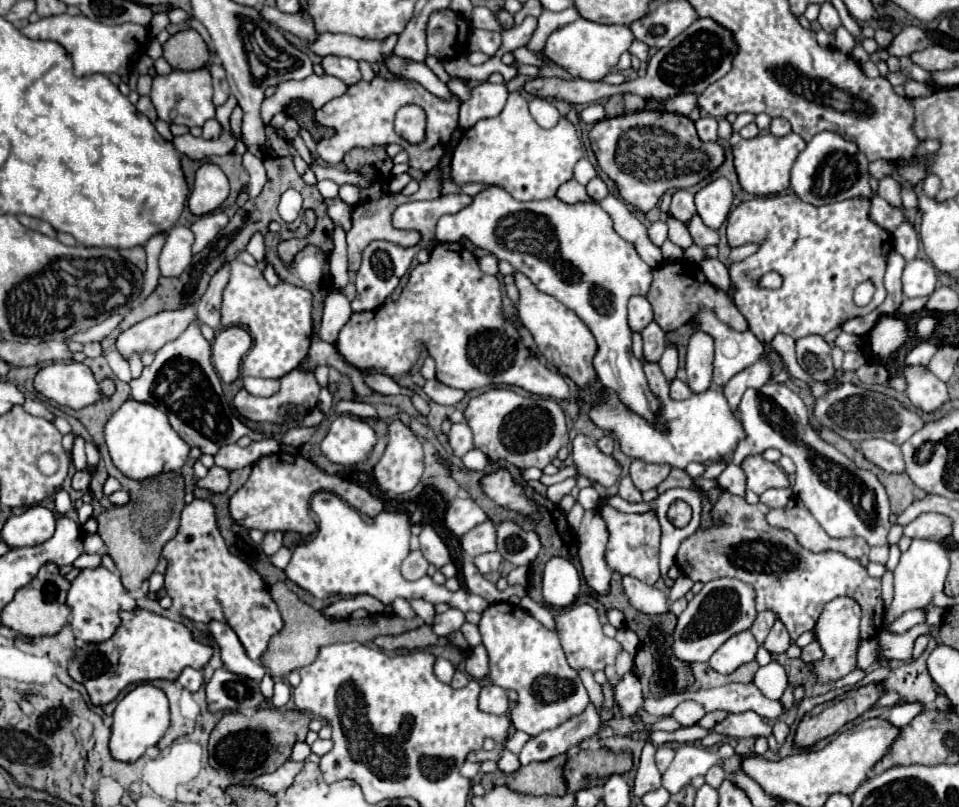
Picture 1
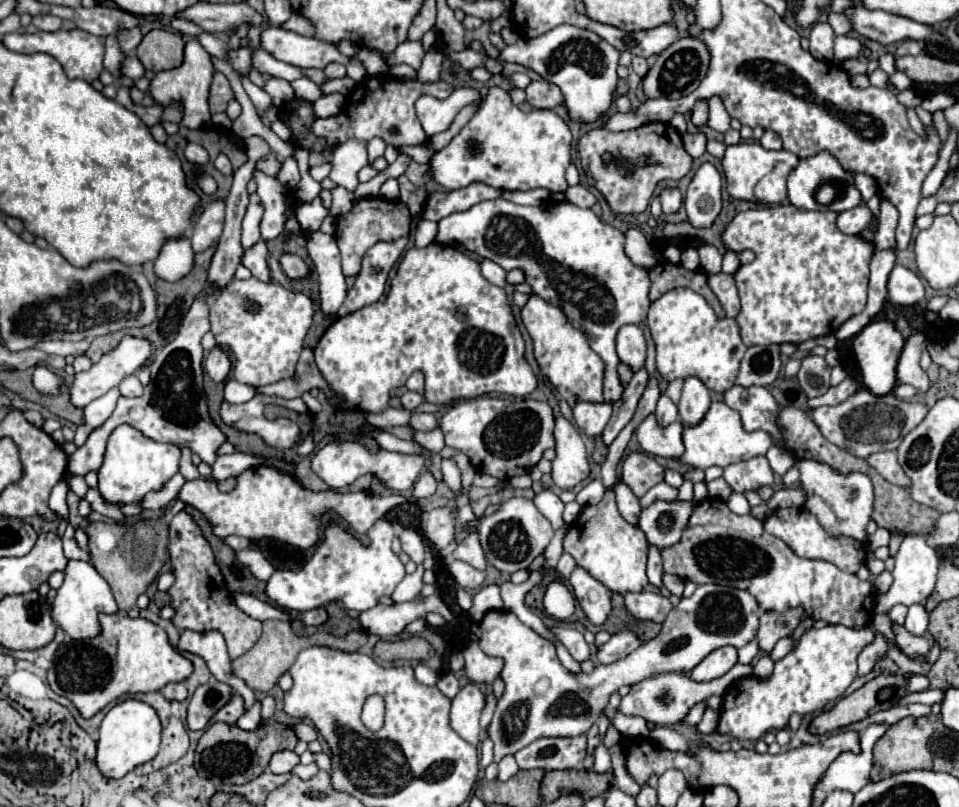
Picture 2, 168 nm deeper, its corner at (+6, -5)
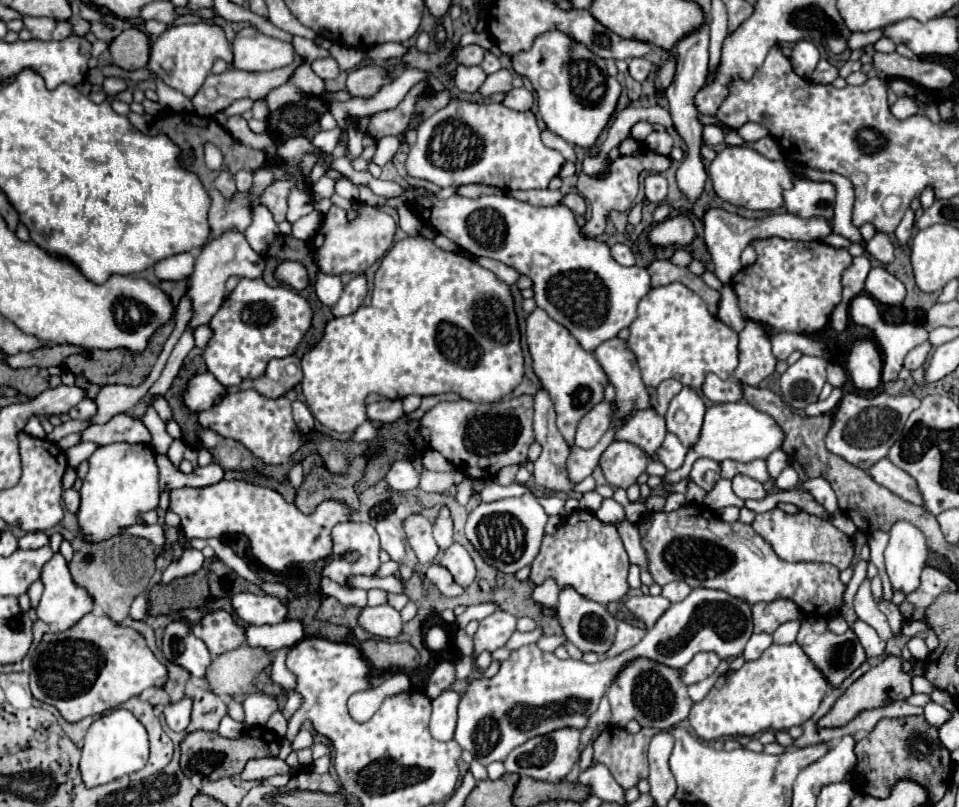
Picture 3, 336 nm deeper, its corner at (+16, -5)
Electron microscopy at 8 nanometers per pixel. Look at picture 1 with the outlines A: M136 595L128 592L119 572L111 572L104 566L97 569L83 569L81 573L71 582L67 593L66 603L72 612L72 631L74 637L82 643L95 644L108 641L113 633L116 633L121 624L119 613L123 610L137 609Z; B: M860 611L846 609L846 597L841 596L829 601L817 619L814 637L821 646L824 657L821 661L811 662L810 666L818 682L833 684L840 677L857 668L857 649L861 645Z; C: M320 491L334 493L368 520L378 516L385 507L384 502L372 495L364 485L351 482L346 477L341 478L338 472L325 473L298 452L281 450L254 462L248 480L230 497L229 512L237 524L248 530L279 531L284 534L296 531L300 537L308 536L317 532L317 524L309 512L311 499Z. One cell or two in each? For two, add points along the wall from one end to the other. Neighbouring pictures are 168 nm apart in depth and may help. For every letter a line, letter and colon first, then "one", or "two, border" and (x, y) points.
A: one
B: one
C: one

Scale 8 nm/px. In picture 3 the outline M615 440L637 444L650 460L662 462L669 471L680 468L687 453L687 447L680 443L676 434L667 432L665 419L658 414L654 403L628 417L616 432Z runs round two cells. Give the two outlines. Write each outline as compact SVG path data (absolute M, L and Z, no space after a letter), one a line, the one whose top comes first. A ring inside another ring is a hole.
M654 403L646 409L637 410L628 417L620 430L616 432L615 440L623 440L637 444L645 450L650 460L657 461L655 451L663 442L667 428L665 419L658 414Z
M672 432L666 433L663 442L655 451L657 461L662 462L669 471L676 471L682 466L686 453L687 447L682 445L680 439Z

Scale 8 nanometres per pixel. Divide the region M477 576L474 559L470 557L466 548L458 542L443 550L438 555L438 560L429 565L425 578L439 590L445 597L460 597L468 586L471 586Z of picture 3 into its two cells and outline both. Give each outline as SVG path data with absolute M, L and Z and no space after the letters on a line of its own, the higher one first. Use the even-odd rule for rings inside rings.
M456 541L449 548L440 552L437 562L448 569L455 581L464 589L471 586L476 579L477 569L474 559L470 557L466 548Z
M437 561L429 565L425 578L445 597L460 597L465 591L463 586L455 581L452 573Z

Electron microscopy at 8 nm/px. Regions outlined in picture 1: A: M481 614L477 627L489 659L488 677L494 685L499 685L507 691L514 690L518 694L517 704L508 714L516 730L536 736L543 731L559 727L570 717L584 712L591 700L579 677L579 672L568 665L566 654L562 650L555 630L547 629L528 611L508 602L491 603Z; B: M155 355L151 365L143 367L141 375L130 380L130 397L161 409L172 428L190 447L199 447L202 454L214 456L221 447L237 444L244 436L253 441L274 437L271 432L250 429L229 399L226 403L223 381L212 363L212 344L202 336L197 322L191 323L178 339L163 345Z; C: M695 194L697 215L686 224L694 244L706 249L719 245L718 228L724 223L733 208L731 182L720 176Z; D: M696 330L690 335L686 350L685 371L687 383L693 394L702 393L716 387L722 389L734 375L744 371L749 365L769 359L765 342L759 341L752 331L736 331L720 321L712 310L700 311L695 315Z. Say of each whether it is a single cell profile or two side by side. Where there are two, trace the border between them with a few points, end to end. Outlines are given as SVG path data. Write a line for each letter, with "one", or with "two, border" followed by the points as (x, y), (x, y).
A: one
B: one
C: two, border (697, 213), (708, 227), (716, 230)
D: two, border (696, 329), (704, 330), (712, 337), (714, 343), (714, 355), (712, 357), (713, 384)

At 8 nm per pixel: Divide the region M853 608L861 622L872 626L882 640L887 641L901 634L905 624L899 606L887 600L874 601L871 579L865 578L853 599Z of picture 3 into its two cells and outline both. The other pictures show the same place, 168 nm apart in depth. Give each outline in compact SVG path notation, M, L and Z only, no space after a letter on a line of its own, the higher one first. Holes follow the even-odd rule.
M866 577L860 584L856 595L854 595L853 608L858 619L872 626L882 640L887 641L893 638L894 634L888 619L883 612L878 610L877 601L874 601L871 579Z
M881 599L877 601L878 610L888 619L894 636L901 634L902 626L905 624L904 616L902 616L899 606L887 600Z

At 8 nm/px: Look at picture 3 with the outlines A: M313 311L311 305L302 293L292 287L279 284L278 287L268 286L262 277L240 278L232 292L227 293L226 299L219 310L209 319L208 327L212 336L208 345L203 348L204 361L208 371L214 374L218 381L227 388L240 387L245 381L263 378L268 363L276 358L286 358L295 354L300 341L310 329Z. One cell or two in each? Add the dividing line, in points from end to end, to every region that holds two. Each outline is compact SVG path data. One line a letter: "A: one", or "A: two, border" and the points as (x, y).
A: one

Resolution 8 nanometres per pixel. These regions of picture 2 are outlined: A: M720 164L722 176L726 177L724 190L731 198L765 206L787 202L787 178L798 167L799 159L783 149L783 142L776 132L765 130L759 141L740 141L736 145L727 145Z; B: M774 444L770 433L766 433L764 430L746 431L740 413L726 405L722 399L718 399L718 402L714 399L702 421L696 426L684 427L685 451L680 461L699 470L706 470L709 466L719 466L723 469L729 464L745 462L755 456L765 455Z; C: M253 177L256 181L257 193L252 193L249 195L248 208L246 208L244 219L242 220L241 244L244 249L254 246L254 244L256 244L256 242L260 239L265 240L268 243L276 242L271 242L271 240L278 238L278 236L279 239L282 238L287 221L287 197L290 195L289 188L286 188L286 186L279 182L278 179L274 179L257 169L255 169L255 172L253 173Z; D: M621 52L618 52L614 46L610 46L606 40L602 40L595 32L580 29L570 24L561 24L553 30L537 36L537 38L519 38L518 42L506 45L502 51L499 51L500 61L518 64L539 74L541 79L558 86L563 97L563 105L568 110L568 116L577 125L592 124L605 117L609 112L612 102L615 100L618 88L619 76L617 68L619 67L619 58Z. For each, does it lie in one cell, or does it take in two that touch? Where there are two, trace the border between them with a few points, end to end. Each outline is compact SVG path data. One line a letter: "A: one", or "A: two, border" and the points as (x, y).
A: two, border (758, 142), (767, 149), (782, 149)
B: one
C: two, border (257, 193), (256, 195), (263, 206), (263, 212), (259, 221), (261, 238)
D: one

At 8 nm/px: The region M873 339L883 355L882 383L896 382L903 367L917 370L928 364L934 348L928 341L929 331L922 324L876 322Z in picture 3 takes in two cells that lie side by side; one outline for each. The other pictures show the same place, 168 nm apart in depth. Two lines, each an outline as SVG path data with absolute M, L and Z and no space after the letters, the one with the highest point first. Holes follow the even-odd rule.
M908 321L903 324L876 322L873 339L883 355L882 383L896 382L904 359L910 350L928 341L929 331L922 324Z
M923 342L908 352L908 355L904 359L903 367L908 369L908 371L919 369L921 366L928 364L932 351L934 351L934 348L930 342Z

